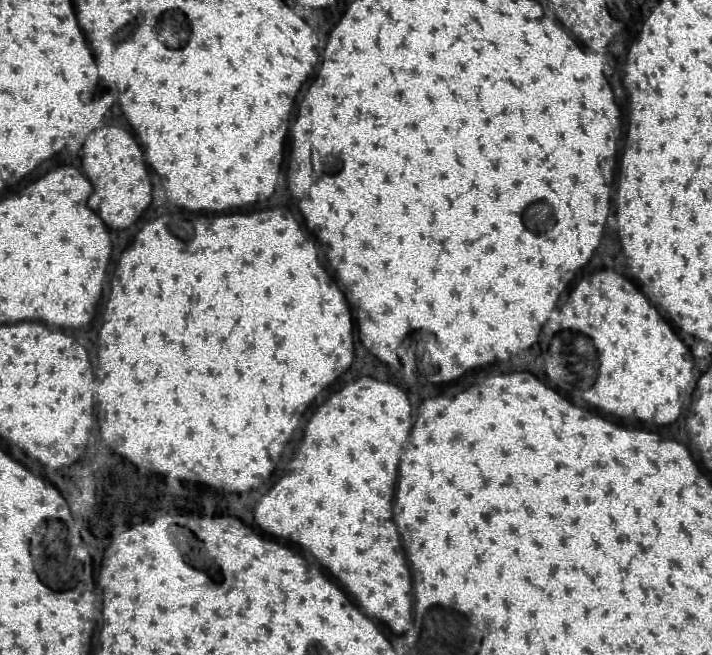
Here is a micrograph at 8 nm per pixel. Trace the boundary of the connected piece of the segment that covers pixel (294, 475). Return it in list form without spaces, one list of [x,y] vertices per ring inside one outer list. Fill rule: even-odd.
[[[361,376],[359,380],[345,386],[343,390],[333,392],[327,401],[321,405],[321,408],[315,412],[315,416],[309,420],[307,430],[305,430],[303,446],[297,452],[297,458],[291,462],[291,466],[293,466],[291,474],[281,478],[273,486],[273,490],[259,500],[257,510],[255,510],[255,520],[263,530],[267,530],[267,534],[277,536],[277,538],[279,536],[281,538],[291,538],[291,540],[299,542],[303,548],[311,550],[323,569],[327,570],[342,587],[347,588],[355,596],[364,614],[374,621],[389,626],[395,634],[405,634],[409,630],[412,625],[411,612],[413,612],[411,568],[407,564],[407,556],[403,552],[403,544],[399,540],[399,530],[395,528],[395,520],[393,520],[393,512],[391,512],[391,504],[393,504],[393,498],[395,498],[395,484],[397,484],[397,476],[399,476],[401,452],[403,452],[403,446],[405,446],[405,442],[411,434],[411,426],[413,426],[411,410],[412,405],[404,390],[397,388],[391,382],[383,382],[383,380],[377,380],[369,376]]]

